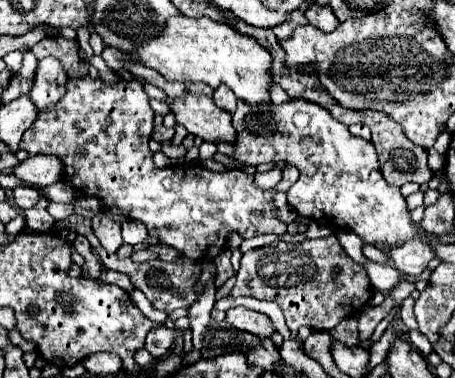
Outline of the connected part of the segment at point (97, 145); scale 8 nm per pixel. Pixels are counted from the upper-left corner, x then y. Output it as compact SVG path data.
M89 75L81 79L69 79L67 93L59 101L59 105L39 111L35 123L27 131L29 137L21 139L21 149L25 149L29 155L45 153L59 157L65 165L67 181L77 191L99 197L103 201L103 207L119 207L129 219L145 223L151 237L159 239L163 245L177 249L179 253L185 253L185 257L191 261L205 261L207 257L209 261L217 259L227 245L231 233L239 233L243 239L253 239L259 235L281 237L287 233L287 223L275 217L277 209L273 205L273 195L277 191L287 191L299 179L299 171L293 165L283 167L281 183L271 191L261 191L255 187L253 175L247 175L239 169L231 169L225 173L209 171L201 165L177 165L157 169L153 165L153 153L149 148L153 133L153 109L149 107L149 97L143 91L141 83L135 79L131 79L129 83L121 81L117 85L105 85L101 79L92 79Z

